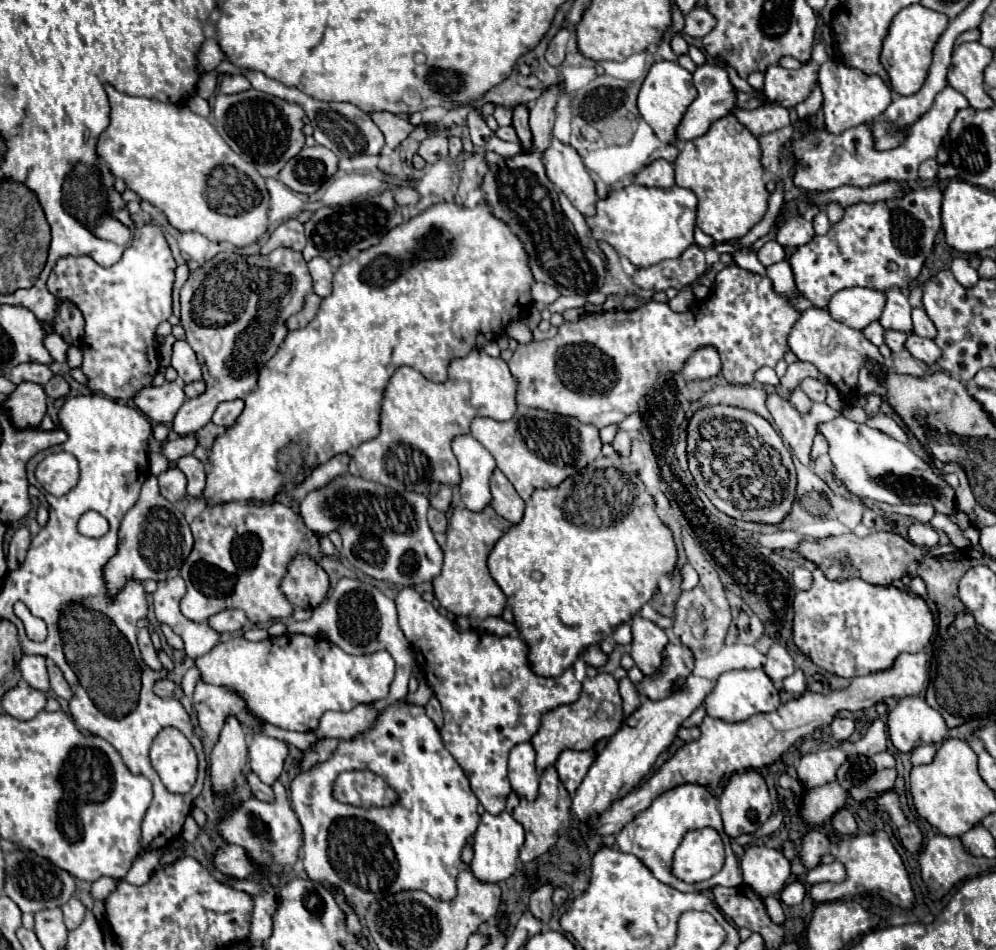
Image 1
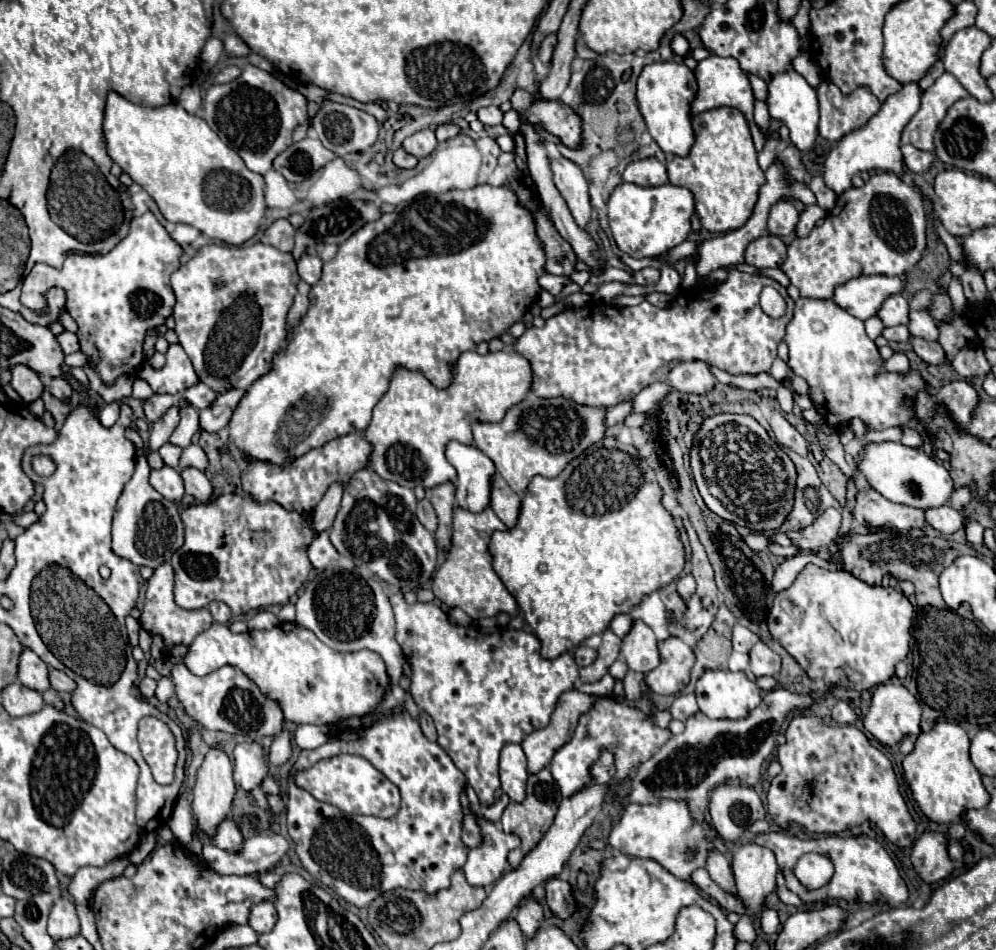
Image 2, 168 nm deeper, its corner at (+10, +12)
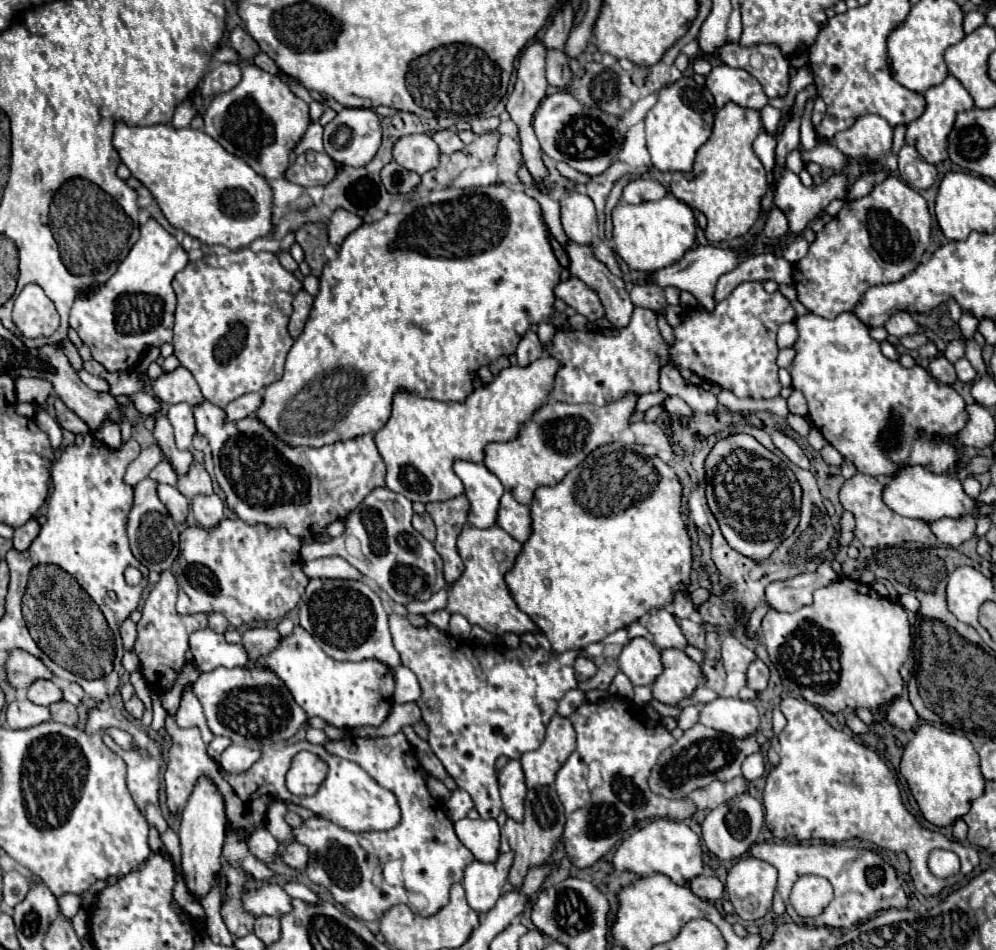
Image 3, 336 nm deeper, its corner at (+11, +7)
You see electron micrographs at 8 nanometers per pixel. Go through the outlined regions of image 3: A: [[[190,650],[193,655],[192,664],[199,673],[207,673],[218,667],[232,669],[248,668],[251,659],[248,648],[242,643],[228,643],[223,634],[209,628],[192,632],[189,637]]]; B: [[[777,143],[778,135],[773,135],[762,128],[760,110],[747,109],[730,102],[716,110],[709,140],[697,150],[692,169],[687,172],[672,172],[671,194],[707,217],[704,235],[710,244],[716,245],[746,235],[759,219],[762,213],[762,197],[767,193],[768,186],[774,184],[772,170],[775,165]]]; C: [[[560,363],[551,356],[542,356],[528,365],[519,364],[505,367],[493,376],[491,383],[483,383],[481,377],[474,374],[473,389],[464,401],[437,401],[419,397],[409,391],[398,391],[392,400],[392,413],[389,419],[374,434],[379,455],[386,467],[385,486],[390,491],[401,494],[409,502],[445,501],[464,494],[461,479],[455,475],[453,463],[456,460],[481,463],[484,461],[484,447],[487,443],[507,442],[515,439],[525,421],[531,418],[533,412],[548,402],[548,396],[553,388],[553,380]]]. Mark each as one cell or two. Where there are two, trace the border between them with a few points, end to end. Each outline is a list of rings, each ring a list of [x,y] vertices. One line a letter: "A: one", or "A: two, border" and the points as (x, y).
A: one
B: two, border (762, 128), (751, 145), (753, 152), (767, 173), (768, 185)
C: one

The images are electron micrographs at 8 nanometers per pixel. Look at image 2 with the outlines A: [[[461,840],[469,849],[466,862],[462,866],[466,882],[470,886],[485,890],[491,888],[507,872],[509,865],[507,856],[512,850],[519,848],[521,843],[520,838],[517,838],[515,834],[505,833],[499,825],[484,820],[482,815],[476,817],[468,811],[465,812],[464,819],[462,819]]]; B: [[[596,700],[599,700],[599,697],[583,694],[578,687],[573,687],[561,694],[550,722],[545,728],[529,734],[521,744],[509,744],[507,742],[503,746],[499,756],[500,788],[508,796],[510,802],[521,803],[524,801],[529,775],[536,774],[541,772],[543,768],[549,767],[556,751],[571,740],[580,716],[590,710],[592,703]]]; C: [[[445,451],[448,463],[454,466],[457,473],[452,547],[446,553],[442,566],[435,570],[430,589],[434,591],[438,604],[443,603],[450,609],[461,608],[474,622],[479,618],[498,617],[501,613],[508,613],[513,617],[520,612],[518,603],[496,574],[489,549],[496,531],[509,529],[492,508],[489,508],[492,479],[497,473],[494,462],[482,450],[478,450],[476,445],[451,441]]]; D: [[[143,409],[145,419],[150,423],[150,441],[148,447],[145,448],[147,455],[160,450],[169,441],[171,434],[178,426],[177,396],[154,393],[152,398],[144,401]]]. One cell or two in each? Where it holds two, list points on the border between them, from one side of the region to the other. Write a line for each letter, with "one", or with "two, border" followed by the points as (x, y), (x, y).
A: two, border (477, 817), (482, 841), (480, 845), (469, 849)
B: two, border (521, 744), (521, 749), (526, 758), (526, 770), (529, 774)
C: two, border (456, 506), (473, 512), (481, 512), (486, 507), (488, 508)
D: two, border (176, 405), (173, 405), (163, 416), (150, 424)

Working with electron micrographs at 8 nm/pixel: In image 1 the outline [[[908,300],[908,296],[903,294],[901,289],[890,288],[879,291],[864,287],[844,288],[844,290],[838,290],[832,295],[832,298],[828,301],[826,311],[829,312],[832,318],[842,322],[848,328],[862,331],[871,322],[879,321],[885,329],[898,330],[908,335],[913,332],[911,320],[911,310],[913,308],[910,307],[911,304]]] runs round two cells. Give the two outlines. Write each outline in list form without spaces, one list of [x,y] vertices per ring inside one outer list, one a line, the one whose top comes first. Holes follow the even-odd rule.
[[[864,287],[844,288],[832,295],[826,311],[848,326],[862,331],[871,322],[879,321],[885,306],[883,291]]]
[[[890,288],[883,290],[885,294],[885,306],[881,310],[879,323],[882,327],[889,330],[898,330],[900,332],[913,332],[913,323],[911,320],[911,304],[907,295],[901,292],[901,289]]]

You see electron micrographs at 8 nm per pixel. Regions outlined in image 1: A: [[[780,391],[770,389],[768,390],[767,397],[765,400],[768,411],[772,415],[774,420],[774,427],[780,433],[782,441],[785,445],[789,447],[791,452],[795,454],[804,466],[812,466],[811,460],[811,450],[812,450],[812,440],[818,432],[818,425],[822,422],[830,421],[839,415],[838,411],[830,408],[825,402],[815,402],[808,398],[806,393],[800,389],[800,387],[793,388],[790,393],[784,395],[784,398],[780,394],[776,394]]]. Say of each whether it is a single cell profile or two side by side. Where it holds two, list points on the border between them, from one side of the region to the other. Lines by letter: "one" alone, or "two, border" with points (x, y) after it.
A: two, border (787, 394), (789, 401), (804, 414), (813, 403)

